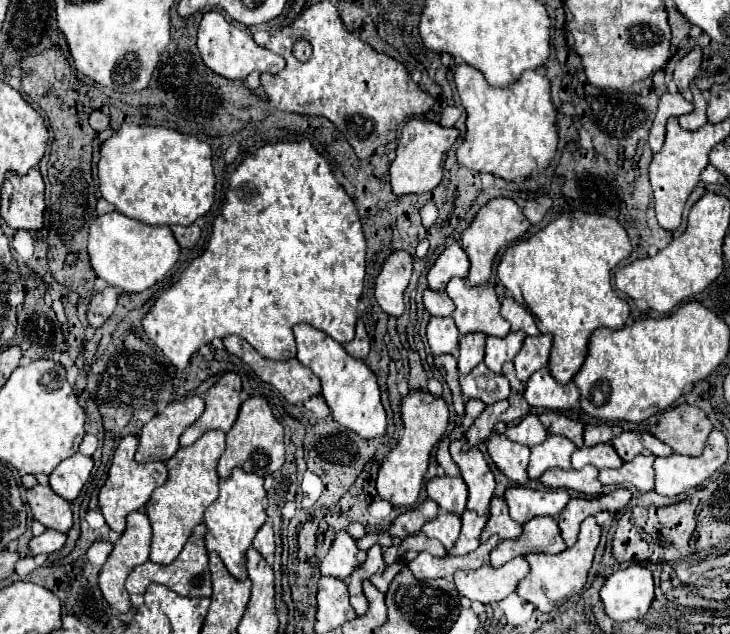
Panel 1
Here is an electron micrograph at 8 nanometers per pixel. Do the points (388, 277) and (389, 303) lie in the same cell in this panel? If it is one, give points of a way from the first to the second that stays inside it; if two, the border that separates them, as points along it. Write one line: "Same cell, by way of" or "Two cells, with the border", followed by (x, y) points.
Same cell, by way of (388, 290)

